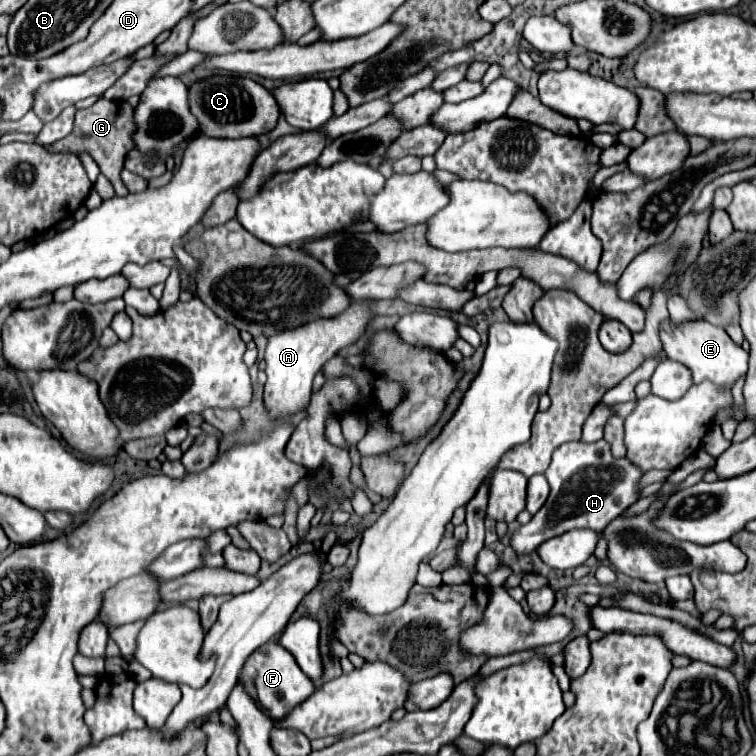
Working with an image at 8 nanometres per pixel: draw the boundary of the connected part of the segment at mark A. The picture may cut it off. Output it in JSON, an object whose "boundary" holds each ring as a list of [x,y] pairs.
{"boundary":[[[369,300],[351,302],[351,306],[335,318],[315,320],[305,326],[285,330],[269,338],[269,344],[265,350],[267,382],[265,382],[265,392],[263,392],[263,404],[271,420],[283,420],[299,412],[305,412],[305,408],[309,406],[311,392],[313,392],[315,374],[321,370],[321,366],[329,358],[333,358],[341,348],[349,346],[365,332],[365,326],[371,316],[373,314],[369,310]]]}

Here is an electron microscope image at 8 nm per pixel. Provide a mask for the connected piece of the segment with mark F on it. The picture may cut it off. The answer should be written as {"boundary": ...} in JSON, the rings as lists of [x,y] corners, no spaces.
{"boundary":[[[267,642],[261,648],[257,648],[253,656],[249,656],[245,668],[241,670],[241,680],[245,680],[245,688],[249,688],[253,700],[257,700],[257,704],[261,704],[265,714],[273,720],[285,718],[297,704],[307,700],[315,690],[315,684],[309,680],[309,676],[305,676],[305,672],[301,672],[295,658],[277,642]]]}

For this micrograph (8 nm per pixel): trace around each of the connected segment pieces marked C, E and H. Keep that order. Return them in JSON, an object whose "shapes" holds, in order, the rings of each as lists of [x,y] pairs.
{"shapes":[[[[215,74],[189,86],[189,108],[199,122],[199,132],[213,138],[259,136],[275,128],[281,112],[273,94],[259,82],[239,74]]],[[[669,318],[661,322],[659,338],[669,360],[685,364],[693,372],[693,382],[701,384],[709,380],[717,386],[731,388],[735,380],[747,372],[747,352],[737,346],[723,328],[717,328],[705,320],[689,320],[689,324],[673,324]]],[[[581,440],[565,442],[565,446],[559,446],[553,452],[553,462],[545,472],[545,478],[551,486],[547,504],[531,518],[527,526],[521,526],[511,536],[511,546],[519,554],[529,554],[541,542],[553,536],[561,536],[569,530],[589,528],[601,532],[605,524],[609,524],[613,518],[623,514],[629,506],[633,506],[639,500],[641,476],[641,468],[629,464],[627,458],[613,458],[611,448],[605,440],[597,440],[591,444]]]]}

